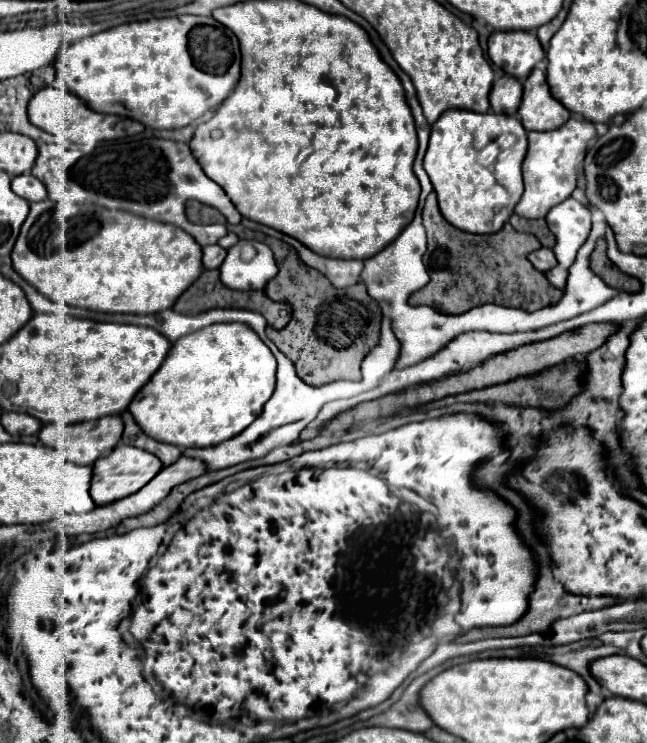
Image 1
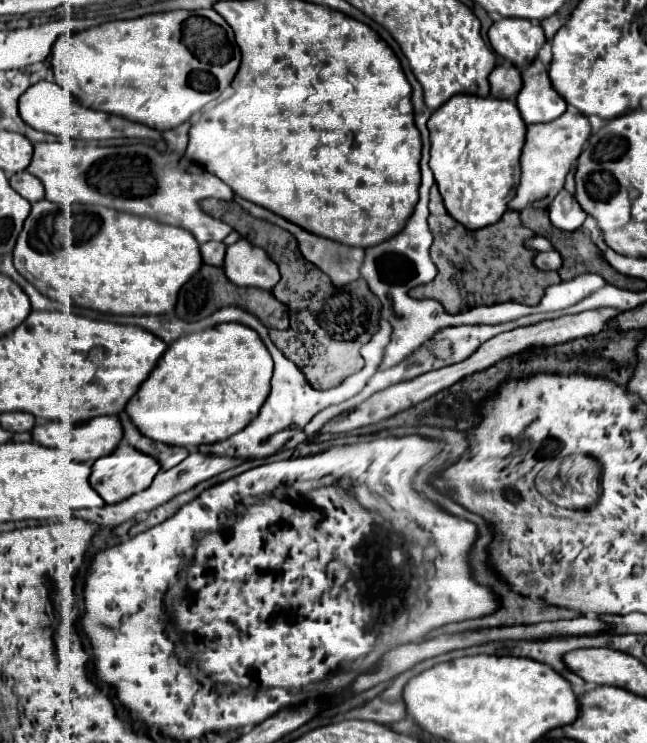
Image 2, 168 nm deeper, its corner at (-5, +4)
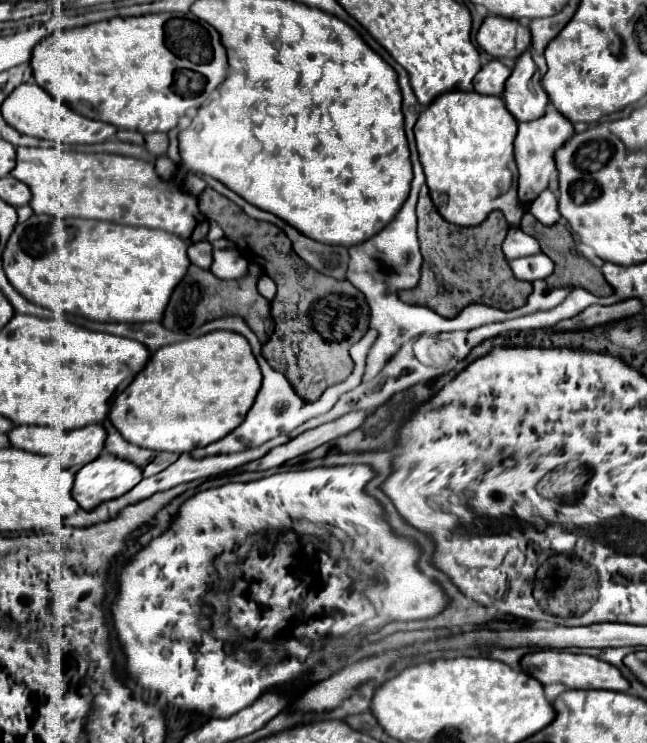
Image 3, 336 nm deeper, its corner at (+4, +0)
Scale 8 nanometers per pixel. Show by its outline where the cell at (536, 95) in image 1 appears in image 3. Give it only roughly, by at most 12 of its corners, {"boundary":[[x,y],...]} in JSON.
{"boundary":[[530,52],[516,60],[504,104],[518,122],[546,114],[548,96]]}

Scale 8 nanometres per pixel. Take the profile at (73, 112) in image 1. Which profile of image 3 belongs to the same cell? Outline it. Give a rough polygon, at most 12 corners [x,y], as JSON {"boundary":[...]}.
{"boundary":[[38,84],[4,100],[18,132],[60,144],[98,144],[112,124],[76,114]]}

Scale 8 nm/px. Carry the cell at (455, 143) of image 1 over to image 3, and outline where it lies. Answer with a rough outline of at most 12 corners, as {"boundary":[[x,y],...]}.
{"boundary":[[438,96],[414,126],[440,216],[518,226],[502,98]]}

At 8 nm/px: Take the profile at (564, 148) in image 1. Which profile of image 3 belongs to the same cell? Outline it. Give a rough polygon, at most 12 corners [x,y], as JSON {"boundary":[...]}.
{"boundary":[[552,104],[518,124],[514,156],[524,208],[548,188],[554,152],[574,136]]}

